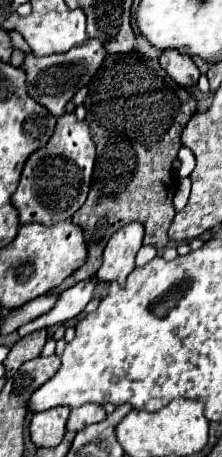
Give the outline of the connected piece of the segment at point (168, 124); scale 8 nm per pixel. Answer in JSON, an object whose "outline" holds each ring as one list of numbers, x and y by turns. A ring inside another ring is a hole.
{"outline":[[119,53,109,55,89,83,85,107,97,145,97,163,89,197,71,219,83,229,87,243,87,261,73,273,75,281,95,277,107,241,127,223,143,223,143,245,167,247,167,229,175,215,171,163,183,147,181,131,195,115,197,101,161,69,157,59,143,57,141,53]]}

